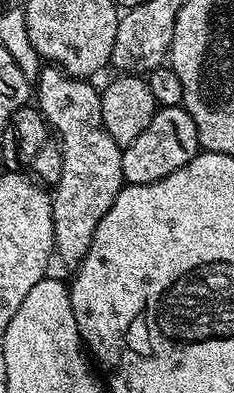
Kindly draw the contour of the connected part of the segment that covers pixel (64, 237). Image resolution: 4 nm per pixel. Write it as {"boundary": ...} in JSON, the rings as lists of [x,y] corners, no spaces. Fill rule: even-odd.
{"boundary":[[[45,66],[34,85],[33,92],[39,101],[37,107],[55,132],[61,145],[61,182],[54,185],[51,198],[53,214],[53,238],[55,256],[71,270],[89,254],[93,234],[97,234],[97,222],[109,214],[109,206],[125,186],[123,179],[123,148],[105,130],[105,118],[101,118],[101,92],[87,78],[71,76],[54,66]]]}

